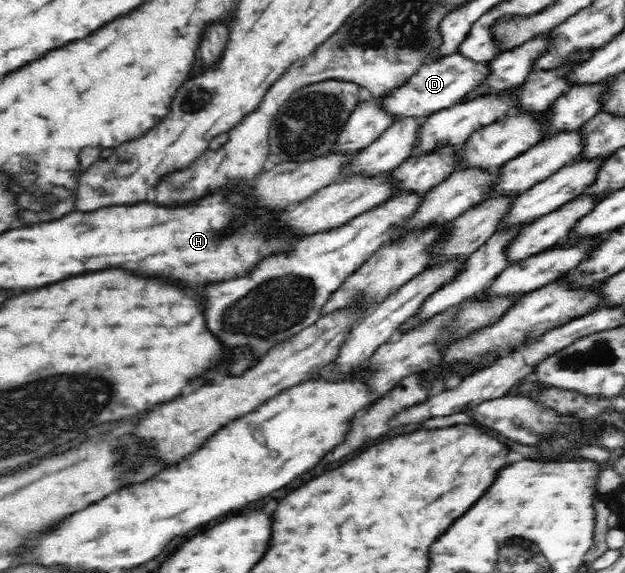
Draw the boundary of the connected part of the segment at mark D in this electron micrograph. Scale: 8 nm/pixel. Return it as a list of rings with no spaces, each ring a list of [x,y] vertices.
[[[458,52],[433,61],[427,61],[418,67],[418,71],[408,77],[405,84],[391,88],[380,103],[380,108],[399,120],[403,117],[424,119],[428,115],[459,103],[460,97],[475,84],[486,78],[488,69],[485,63],[473,63],[458,55]]]

